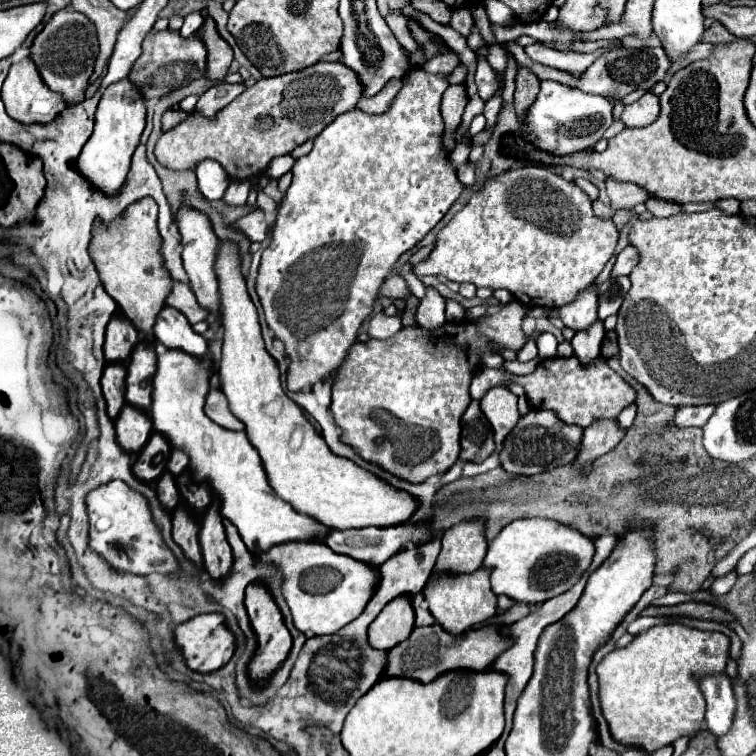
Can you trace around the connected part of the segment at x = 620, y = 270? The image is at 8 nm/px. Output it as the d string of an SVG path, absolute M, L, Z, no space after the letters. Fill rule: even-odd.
M628 245L624 251L618 253L614 269L612 269L612 277L620 277L620 275L632 273L632 269L636 267L636 261L638 261L638 253L636 253L636 249L632 249Z

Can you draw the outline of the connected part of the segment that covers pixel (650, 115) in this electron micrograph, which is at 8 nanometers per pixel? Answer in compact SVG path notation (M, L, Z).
M646 93L642 99L638 99L636 103L632 105L626 105L622 115L620 115L620 121L626 125L626 127L646 127L650 125L652 121L656 121L660 113L660 103L658 103L658 97L654 93Z

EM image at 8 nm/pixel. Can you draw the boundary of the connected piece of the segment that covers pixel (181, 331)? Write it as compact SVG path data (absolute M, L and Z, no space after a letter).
M164 305L164 309L158 313L154 333L156 333L156 339L168 349L182 349L202 359L212 357L204 337L194 333L192 325L184 321L184 315L176 313L176 309L168 305Z

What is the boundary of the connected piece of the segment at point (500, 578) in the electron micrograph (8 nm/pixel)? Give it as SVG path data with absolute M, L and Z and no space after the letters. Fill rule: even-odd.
M518 519L506 525L500 535L488 543L488 553L484 557L484 567L490 569L490 583L496 595L508 595L516 603L544 603L564 591L568 591L584 571L590 567L596 547L592 545L592 537L580 533L578 529L568 529L568 525L556 525L556 521L548 519Z

